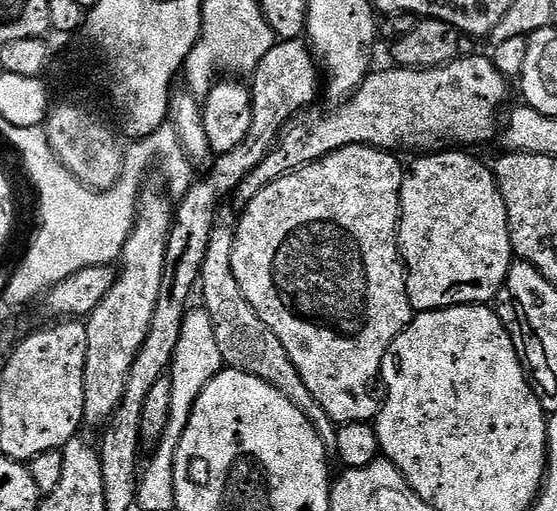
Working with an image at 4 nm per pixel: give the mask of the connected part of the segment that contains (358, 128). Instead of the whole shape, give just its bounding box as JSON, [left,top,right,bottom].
[231,55,510,210]

